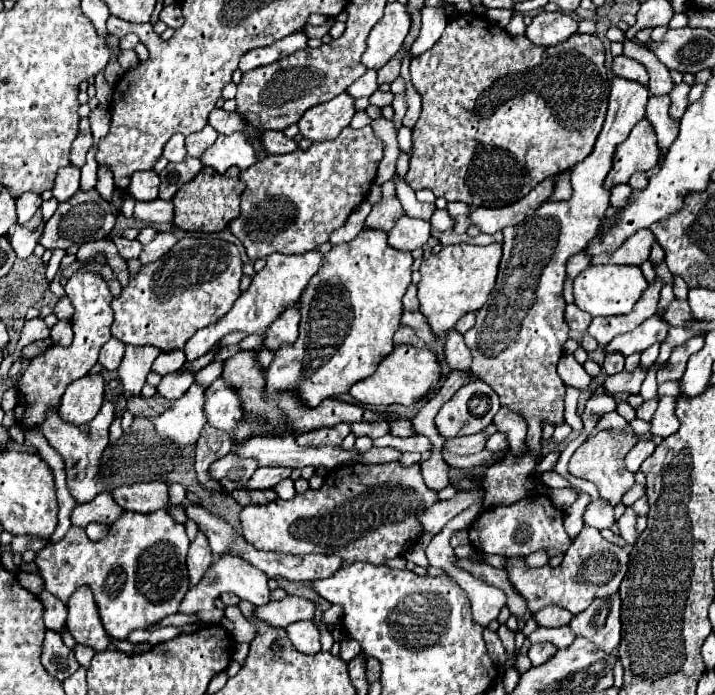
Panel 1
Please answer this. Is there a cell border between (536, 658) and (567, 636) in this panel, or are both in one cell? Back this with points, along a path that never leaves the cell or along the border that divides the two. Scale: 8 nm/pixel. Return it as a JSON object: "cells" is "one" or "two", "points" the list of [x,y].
{"cells":"two","points":[[532,644],[548,641],[553,643],[553,645],[555,645],[555,647],[557,647],[558,650]]}

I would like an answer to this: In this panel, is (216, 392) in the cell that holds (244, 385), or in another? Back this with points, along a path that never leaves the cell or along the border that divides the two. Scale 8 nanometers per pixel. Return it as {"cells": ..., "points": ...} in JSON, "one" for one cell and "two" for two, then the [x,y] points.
{"cells":"two","points":[[220,378],[232,385],[235,393],[239,396],[241,409],[245,415]]}

